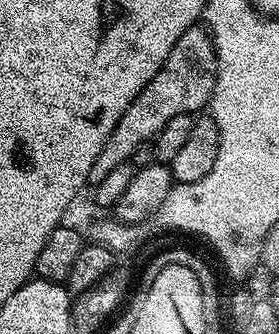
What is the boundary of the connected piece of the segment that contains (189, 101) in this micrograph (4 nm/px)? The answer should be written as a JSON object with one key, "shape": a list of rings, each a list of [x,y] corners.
{"shape":[[[195,26],[184,30],[180,34],[176,46],[172,46],[172,54],[162,63],[162,69],[136,94],[134,101],[128,106],[124,118],[116,122],[116,130],[104,142],[104,150],[92,162],[89,183],[91,185],[104,182],[104,178],[115,166],[127,163],[130,155],[136,150],[136,146],[153,141],[160,130],[170,119],[176,118],[176,114],[198,114],[209,105],[210,95],[214,92],[214,83],[218,73],[218,59],[214,53],[214,39],[210,37],[205,27]]]}

